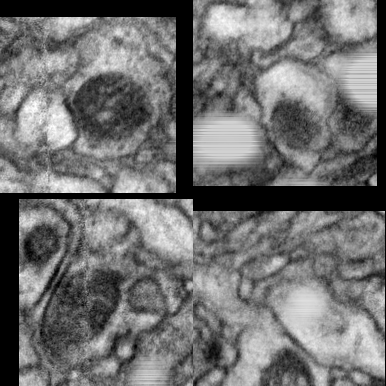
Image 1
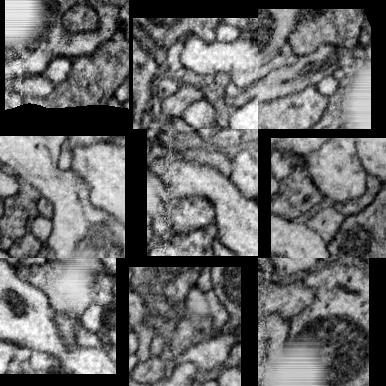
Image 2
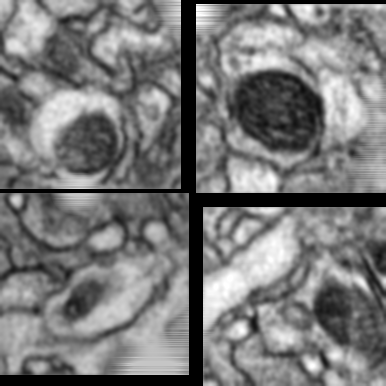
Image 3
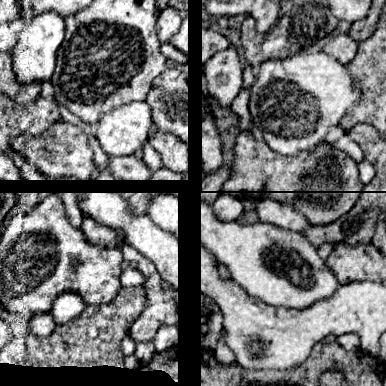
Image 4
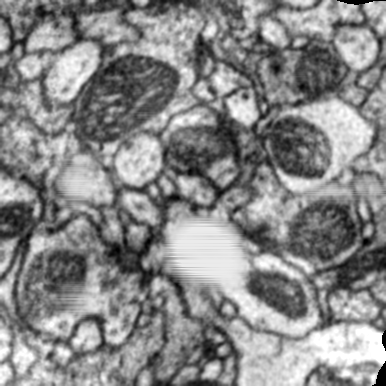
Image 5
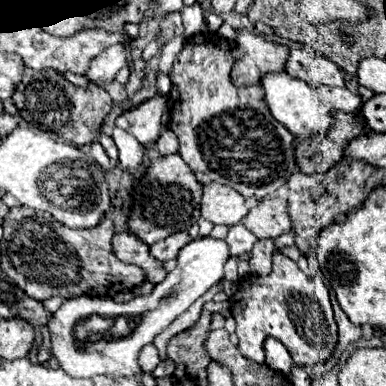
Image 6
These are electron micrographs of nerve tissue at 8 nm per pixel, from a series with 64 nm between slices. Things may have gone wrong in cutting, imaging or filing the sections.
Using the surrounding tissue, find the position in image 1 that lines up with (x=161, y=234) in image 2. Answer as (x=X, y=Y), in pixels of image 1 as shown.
(x=79, y=241)

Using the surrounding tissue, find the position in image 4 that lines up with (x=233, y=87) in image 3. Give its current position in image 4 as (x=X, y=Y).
(x=140, y=37)

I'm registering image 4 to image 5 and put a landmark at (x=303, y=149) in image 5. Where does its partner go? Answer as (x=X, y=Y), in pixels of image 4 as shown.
(x=294, y=109)

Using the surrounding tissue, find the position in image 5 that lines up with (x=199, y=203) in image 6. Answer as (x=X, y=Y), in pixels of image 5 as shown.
(x=164, y=149)

